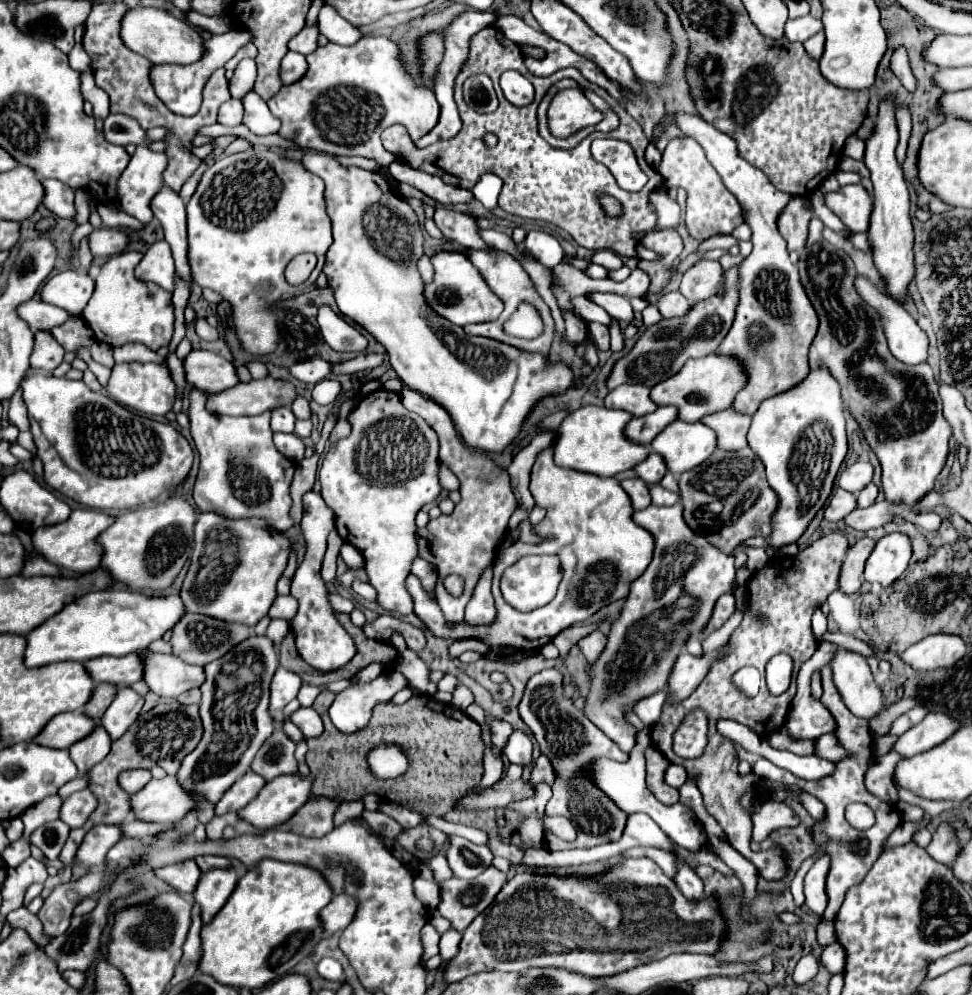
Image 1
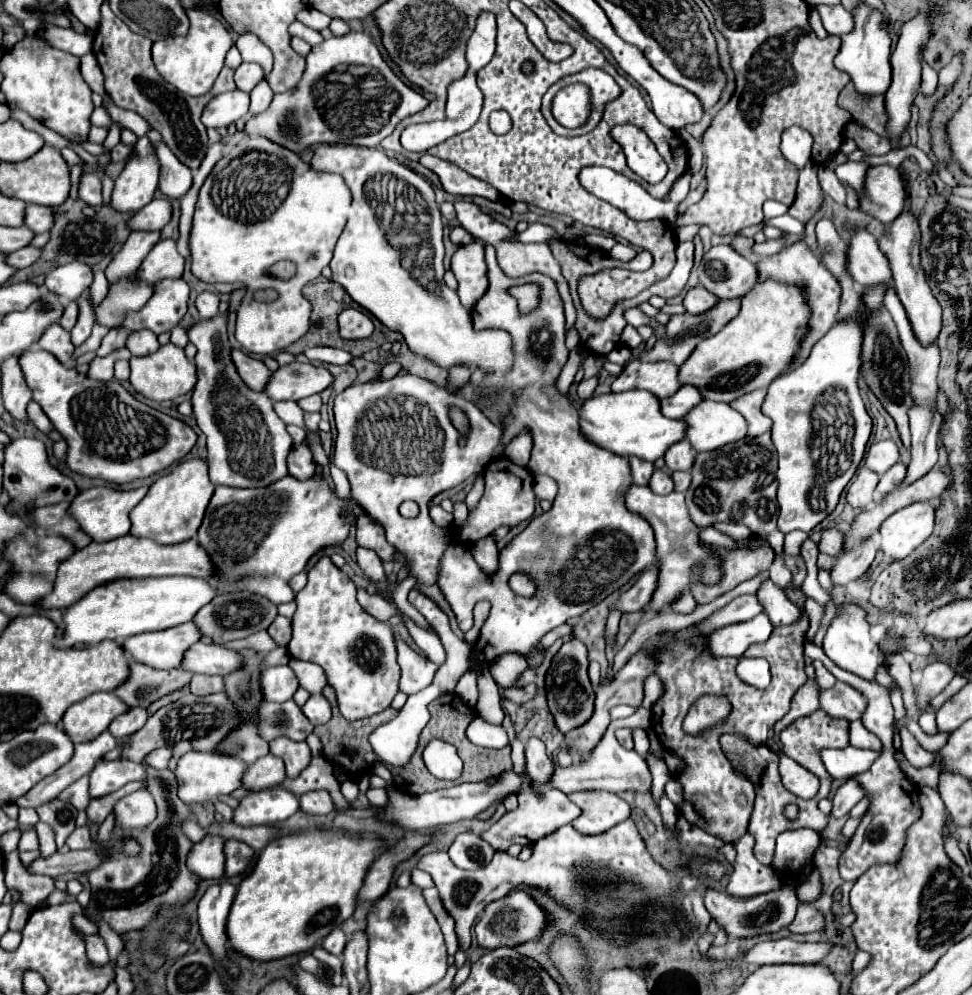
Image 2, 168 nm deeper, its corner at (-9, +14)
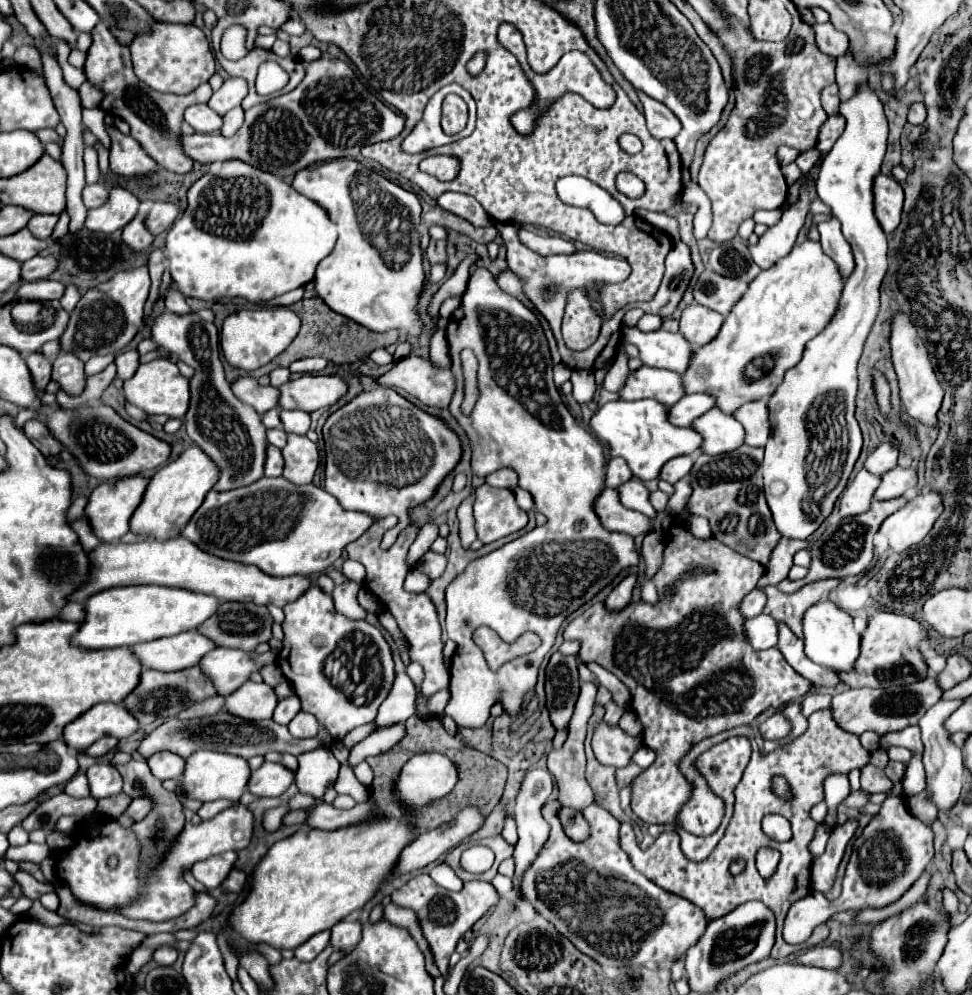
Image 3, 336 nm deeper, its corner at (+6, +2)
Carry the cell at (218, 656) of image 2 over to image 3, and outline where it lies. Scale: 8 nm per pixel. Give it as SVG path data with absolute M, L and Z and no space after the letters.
M212 649L198 661L200 671L212 681L218 695L230 695L236 687L248 681L250 673L258 669L258 665L248 657L246 651L240 649Z

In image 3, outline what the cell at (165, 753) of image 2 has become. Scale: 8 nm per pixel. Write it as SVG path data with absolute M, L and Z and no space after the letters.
M156 753L148 759L148 767L154 777L160 781L164 779L178 779L184 771L184 759L176 757L174 753Z

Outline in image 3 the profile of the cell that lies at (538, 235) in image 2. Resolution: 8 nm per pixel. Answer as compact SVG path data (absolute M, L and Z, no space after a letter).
M468 255L468 257L464 259L464 263L458 265L458 269L454 271L454 275L452 275L448 281L444 281L444 285L440 287L440 291L434 295L432 305L430 305L430 313L434 315L434 321L436 321L436 317L438 317L438 305L440 305L446 297L450 297L450 295L460 295L460 293L466 291L468 269L476 263L476 259L478 259L476 255Z

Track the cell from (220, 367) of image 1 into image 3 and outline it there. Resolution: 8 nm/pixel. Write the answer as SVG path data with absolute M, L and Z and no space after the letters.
M238 377L232 385L232 393L246 405L254 407L260 415L270 411L272 407L278 407L278 389L276 387L262 387L252 377Z

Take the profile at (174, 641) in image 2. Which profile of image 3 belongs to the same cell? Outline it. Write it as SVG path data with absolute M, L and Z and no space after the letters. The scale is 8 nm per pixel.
M188 631L188 633L178 633L176 637L164 637L160 641L148 641L148 643L134 645L132 653L140 661L142 667L170 673L170 671L180 671L180 669L188 669L196 665L196 661L200 661L200 657L204 657L204 653L208 653L212 647L216 645L212 645L212 641L208 641L204 635L200 635L198 631Z

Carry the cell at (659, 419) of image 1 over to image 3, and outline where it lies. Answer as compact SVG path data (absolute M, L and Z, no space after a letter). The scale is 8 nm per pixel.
M704 393L684 395L676 405L672 405L668 409L668 421L676 427L690 427L696 417L700 417L702 413L706 413L712 407L714 407L712 397L708 397Z

